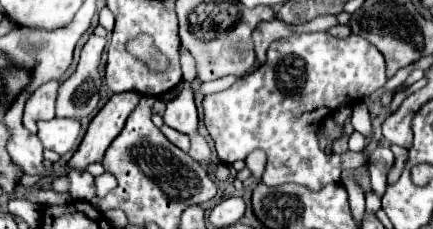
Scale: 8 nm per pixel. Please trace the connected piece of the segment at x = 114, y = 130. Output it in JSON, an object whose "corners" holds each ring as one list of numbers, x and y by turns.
{"corners":[[114,94,90,122,80,148,68,162,68,168,86,170,90,164,102,162,106,148,122,132,126,118,136,110,140,98,140,94]]}

